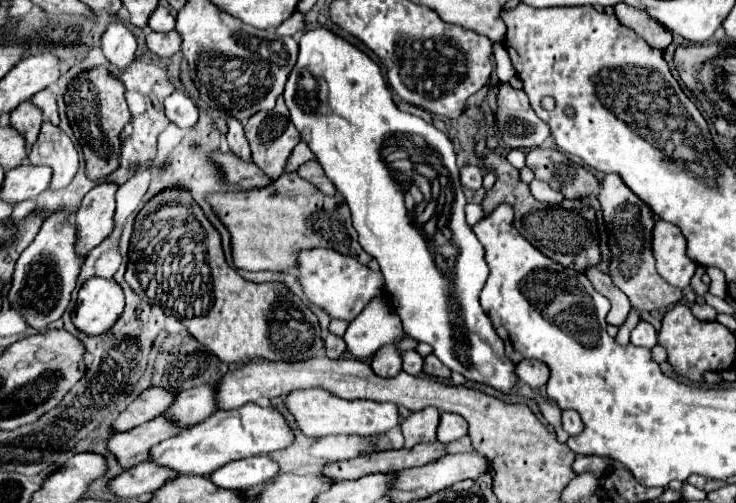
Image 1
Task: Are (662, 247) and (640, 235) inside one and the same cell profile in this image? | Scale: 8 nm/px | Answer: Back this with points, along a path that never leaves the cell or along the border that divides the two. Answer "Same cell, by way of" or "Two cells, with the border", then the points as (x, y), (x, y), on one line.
Two cells, with the border (655, 218), (652, 229), (651, 248), (655, 257), (657, 272), (669, 284), (684, 291)

